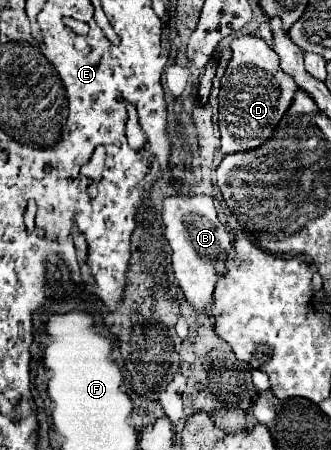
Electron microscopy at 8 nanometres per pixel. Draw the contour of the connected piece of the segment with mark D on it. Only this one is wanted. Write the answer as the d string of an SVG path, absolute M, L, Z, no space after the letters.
M257 33L231 41L231 59L221 79L219 129L221 151L235 153L259 147L275 129L297 91L295 81L279 67L275 51Z

